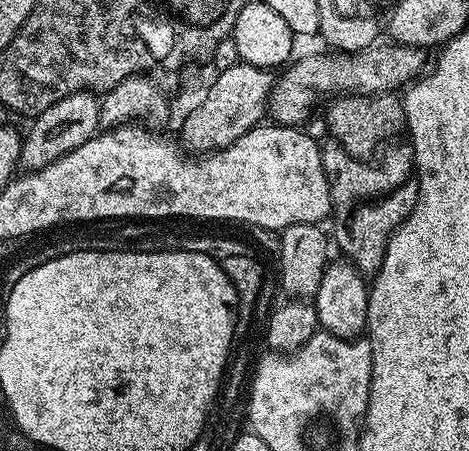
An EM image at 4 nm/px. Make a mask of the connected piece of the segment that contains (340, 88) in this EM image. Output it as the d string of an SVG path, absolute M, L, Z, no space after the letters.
M376 44L370 50L360 50L358 52L326 52L327 54L307 54L304 58L296 57L282 71L284 74L275 78L275 86L271 90L271 101L269 103L270 117L281 126L302 127L312 117L311 109L322 98L331 100L336 96L345 94L386 94L395 92L398 91L398 86L400 88L406 87L424 73L425 67L423 65L427 62L428 54L426 49L417 46L383 45Z

